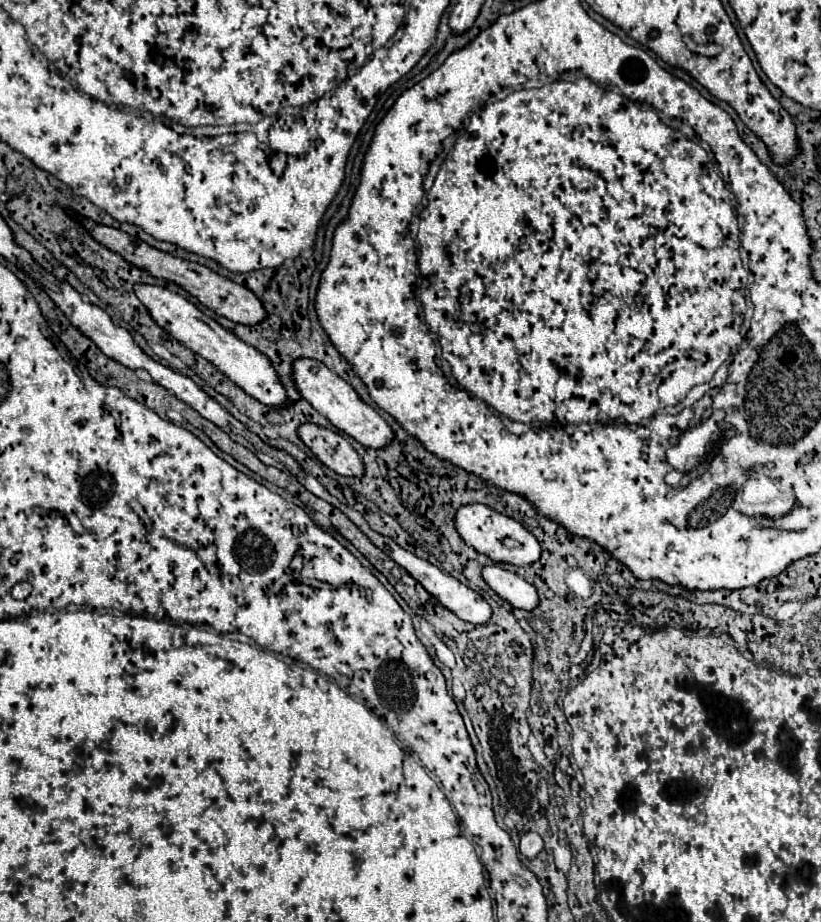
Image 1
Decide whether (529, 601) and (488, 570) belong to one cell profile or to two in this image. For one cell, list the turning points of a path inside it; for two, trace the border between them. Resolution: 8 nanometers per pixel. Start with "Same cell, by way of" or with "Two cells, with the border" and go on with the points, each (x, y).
Same cell, by way of (517, 594)

